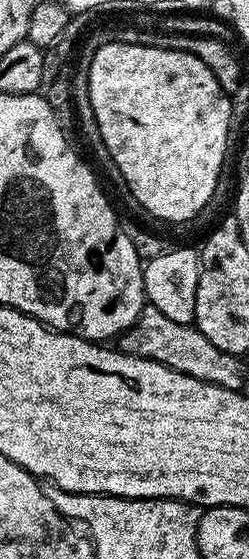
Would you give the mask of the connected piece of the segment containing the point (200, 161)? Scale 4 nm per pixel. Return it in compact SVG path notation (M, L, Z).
M107 44L87 63L86 87L98 122L100 144L128 183L133 198L160 220L184 224L194 219L211 202L224 168L224 155L228 152L232 104L222 86L218 86L218 78L214 78L206 62L194 54L145 44Z

